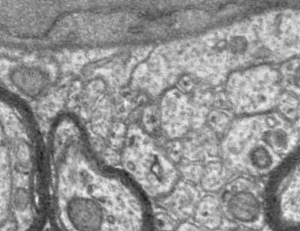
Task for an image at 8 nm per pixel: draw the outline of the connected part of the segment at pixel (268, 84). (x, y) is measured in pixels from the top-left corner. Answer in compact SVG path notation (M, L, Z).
M261 64L232 71L223 89L231 103L232 116L254 115L275 110L282 92L279 69L271 64Z

